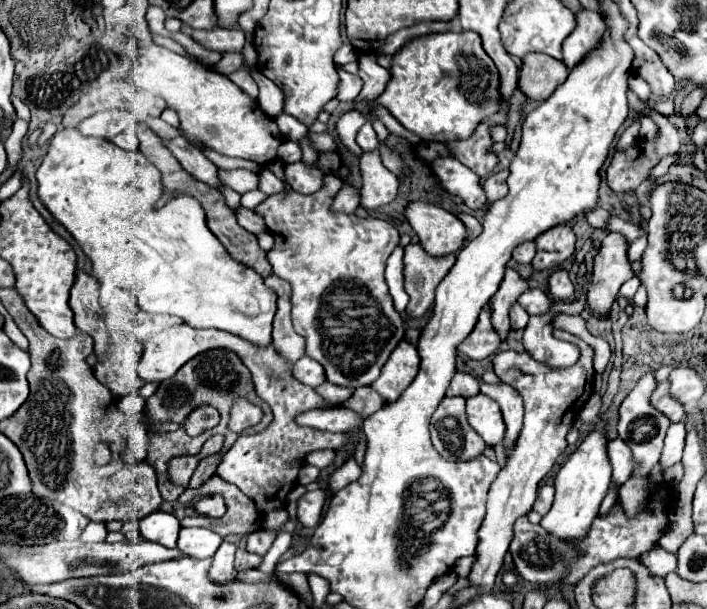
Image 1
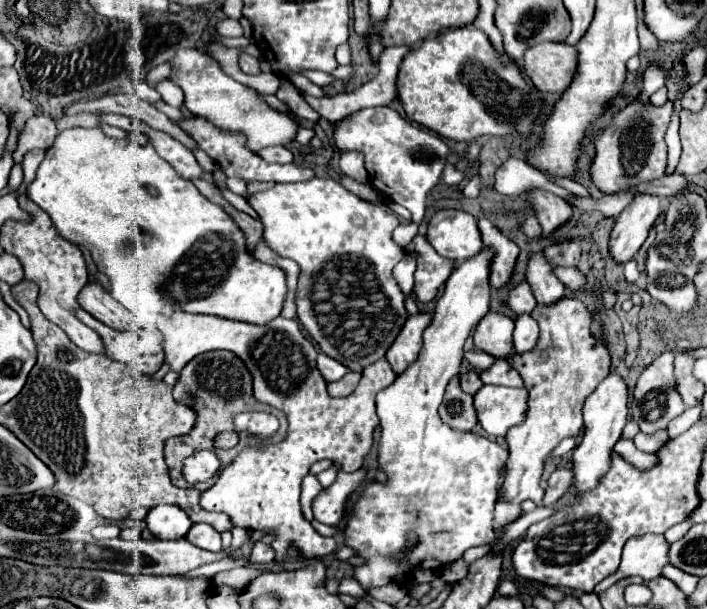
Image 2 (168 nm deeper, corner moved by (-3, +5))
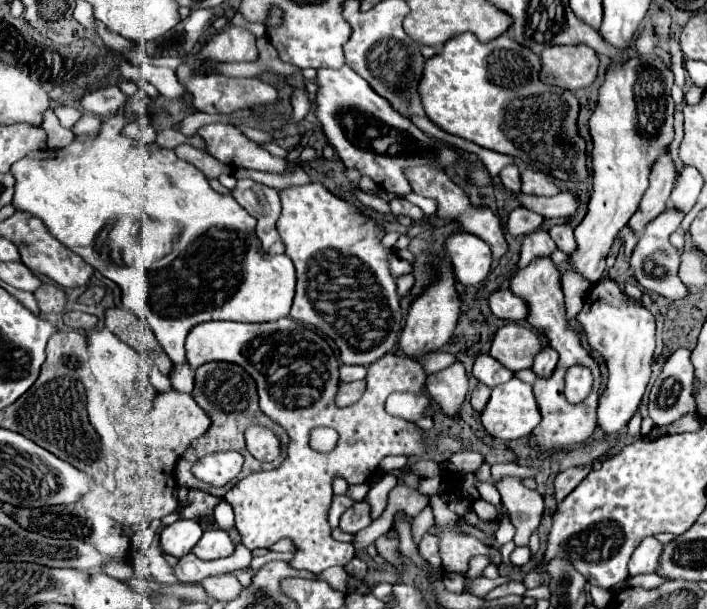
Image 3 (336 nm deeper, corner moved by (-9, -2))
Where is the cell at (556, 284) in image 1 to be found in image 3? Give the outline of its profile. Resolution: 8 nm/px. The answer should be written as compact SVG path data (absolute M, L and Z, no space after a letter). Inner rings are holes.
M568 223L554 225L550 229L550 237L554 239L556 247L560 247L566 255L570 255L574 251L574 233L572 233L572 227Z

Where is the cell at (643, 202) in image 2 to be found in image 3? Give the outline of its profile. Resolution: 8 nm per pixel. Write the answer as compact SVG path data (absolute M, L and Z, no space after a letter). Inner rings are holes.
M666 151L652 165L650 187L646 189L636 213L628 221L628 227L634 233L640 233L650 219L660 215L668 207L668 199L670 199L670 193L674 189L674 183L676 183L676 167L674 167L670 151Z

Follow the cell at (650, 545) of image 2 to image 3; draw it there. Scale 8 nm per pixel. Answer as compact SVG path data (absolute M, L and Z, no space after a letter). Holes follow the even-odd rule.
M646 537L638 549L634 551L628 569L630 575L634 577L634 573L642 575L642 573L654 573L656 565L658 565L658 557L662 555L662 543L658 543L654 537Z

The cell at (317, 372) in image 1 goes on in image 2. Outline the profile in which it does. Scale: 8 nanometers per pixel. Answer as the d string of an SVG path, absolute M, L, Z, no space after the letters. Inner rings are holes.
M324 352L318 354L318 358L316 358L316 366L318 366L318 370L320 370L320 374L322 374L322 378L324 378L326 382L340 380L340 378L348 372L348 368L344 368L340 362L332 360L332 358L326 356Z

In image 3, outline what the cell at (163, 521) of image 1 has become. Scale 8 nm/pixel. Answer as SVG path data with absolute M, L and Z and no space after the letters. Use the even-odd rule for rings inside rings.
M178 519L176 523L168 525L160 535L160 547L166 555L172 555L176 559L188 555L192 547L200 541L202 527L198 521L190 519Z

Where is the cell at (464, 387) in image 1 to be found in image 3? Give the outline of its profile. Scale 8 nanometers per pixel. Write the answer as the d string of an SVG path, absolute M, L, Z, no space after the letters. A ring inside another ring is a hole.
M478 383L478 385L474 387L474 391L470 393L470 405L472 405L474 411L482 411L482 409L486 407L488 399L490 399L490 387L488 387L488 385Z

